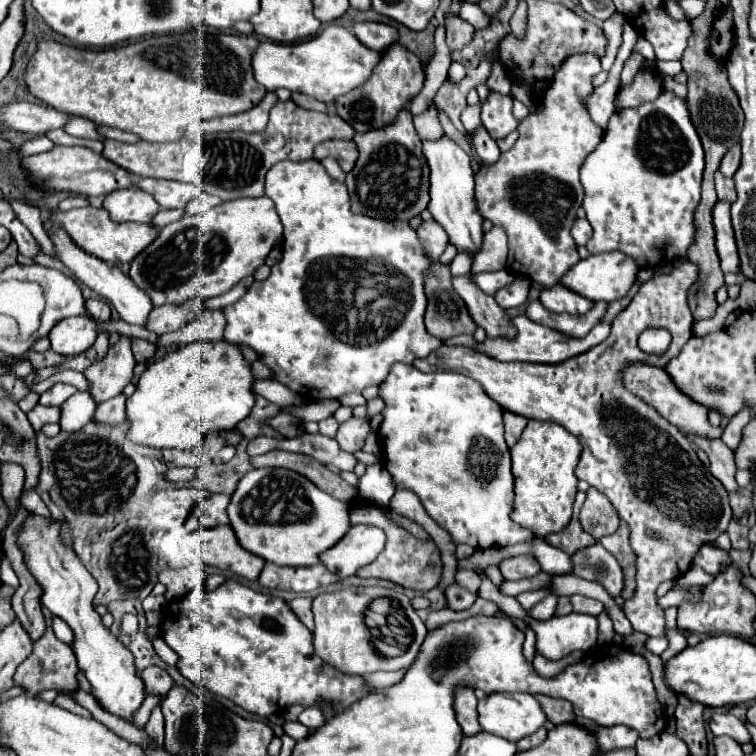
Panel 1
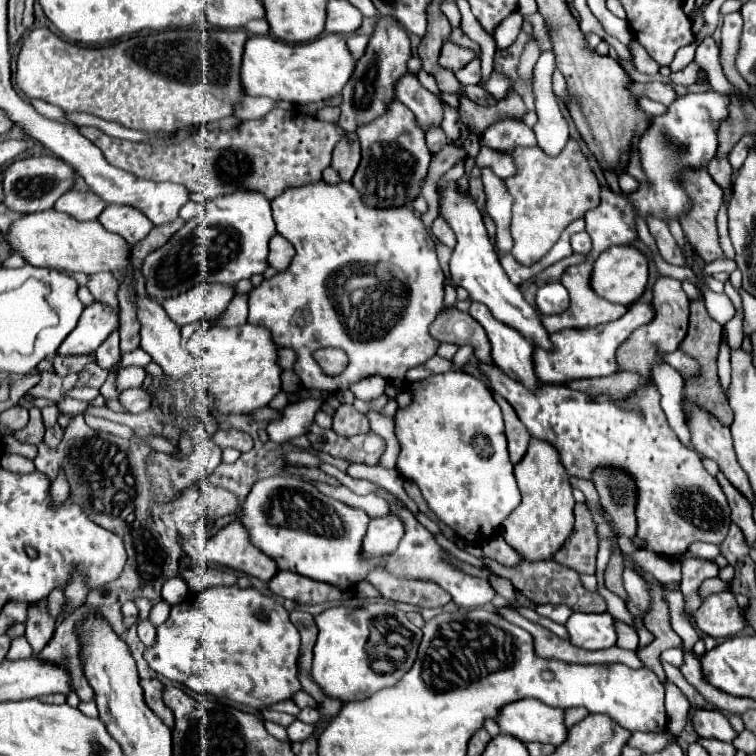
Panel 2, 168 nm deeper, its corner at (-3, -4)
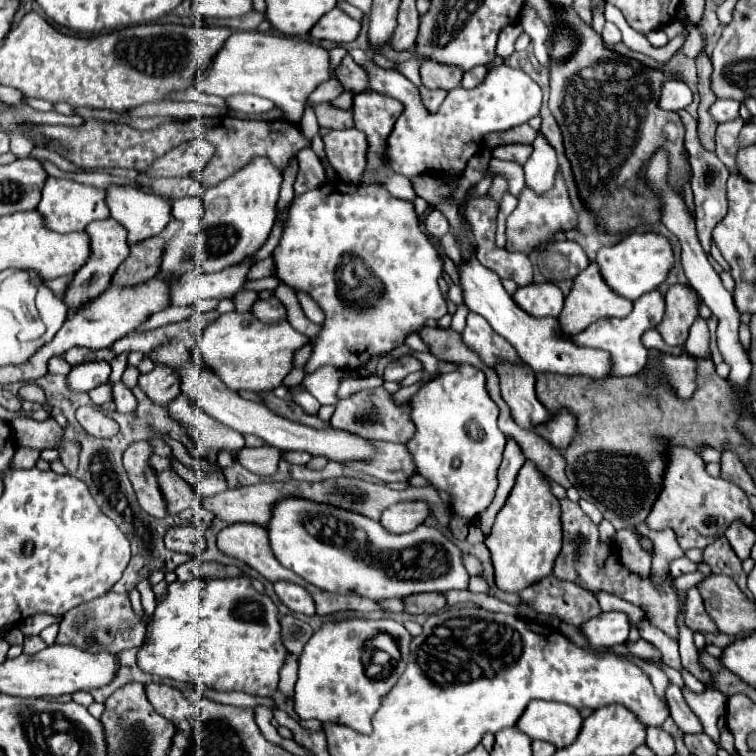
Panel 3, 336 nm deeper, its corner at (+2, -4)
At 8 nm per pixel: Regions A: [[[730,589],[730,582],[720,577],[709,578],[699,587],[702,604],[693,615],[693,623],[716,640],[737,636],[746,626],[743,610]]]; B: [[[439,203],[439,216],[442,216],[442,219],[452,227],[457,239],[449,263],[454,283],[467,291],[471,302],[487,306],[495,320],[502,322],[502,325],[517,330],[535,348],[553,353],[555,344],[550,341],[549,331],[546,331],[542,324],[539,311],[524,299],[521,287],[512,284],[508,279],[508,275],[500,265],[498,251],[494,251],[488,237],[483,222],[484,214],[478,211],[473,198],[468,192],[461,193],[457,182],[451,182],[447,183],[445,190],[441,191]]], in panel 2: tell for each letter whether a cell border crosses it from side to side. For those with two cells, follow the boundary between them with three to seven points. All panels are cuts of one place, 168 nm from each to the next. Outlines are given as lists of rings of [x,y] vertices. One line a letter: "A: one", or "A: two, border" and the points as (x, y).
A: two, border (729, 590), (723, 589), (712, 592), (703, 599)
B: one

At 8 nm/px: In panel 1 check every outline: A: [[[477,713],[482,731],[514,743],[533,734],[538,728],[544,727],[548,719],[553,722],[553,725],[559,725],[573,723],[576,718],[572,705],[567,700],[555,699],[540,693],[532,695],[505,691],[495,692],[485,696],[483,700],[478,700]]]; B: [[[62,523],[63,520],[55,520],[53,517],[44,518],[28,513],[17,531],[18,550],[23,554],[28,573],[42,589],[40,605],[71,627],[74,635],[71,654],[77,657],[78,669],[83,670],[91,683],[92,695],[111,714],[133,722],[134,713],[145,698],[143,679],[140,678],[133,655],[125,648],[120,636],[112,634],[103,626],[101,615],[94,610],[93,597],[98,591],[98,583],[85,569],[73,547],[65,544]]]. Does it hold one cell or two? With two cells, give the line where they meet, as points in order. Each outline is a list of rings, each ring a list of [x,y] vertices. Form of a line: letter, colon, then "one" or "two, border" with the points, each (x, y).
A: two, border (533, 695), (540, 707), (547, 719)
B: one

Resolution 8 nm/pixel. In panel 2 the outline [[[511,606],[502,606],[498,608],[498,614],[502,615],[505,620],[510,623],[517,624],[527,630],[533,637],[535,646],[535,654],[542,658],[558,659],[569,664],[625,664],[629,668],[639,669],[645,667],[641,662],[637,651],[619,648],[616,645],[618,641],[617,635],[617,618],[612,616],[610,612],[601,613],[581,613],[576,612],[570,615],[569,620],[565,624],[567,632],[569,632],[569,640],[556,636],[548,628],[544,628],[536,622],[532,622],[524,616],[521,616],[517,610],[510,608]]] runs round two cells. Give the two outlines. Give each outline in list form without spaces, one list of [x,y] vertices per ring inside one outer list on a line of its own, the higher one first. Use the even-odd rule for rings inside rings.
[[[510,607],[498,608],[498,614],[502,615],[508,622],[517,624],[529,632],[533,637],[535,654],[539,657],[558,659],[569,664],[620,663],[633,669],[645,667],[637,651],[619,648],[618,645],[598,651],[584,650],[584,648],[574,646],[568,639],[556,636],[548,628],[524,618],[517,610]]]
[[[610,612],[581,613],[570,615],[565,624],[569,641],[584,650],[598,651],[612,648],[618,641],[617,618]]]

